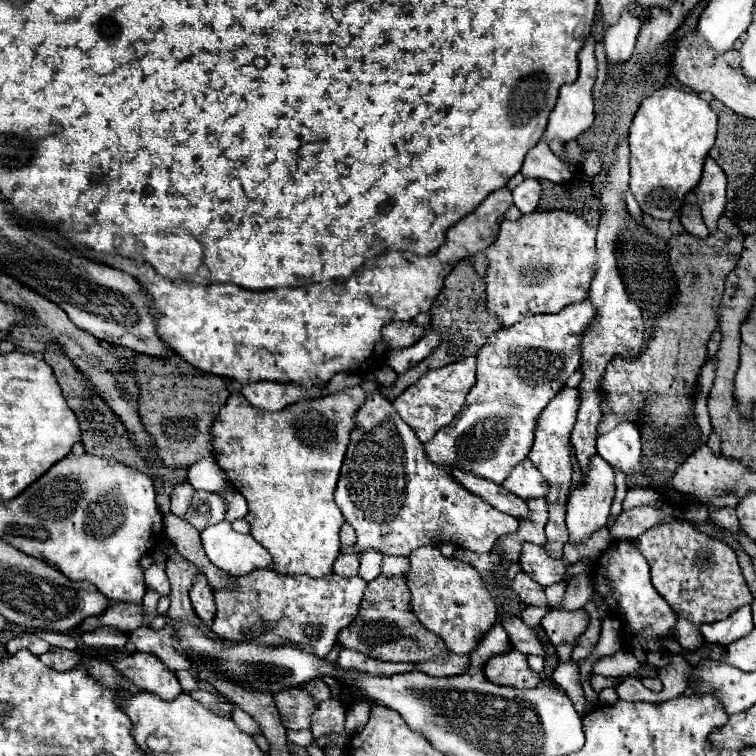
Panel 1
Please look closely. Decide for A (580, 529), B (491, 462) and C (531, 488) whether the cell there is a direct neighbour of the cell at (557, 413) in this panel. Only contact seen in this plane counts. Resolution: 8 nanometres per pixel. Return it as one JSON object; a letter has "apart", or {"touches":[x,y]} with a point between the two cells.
{"A":{"touches":[566,511]},"B":{"touches":[538,417]},"C":{"touches":[541,474]}}

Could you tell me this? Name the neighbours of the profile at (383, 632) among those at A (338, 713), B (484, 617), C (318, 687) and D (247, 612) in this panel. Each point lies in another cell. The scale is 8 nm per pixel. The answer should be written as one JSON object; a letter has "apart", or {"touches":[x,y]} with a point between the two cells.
{"A":"apart","B":{"touches":[419,619]},"C":"apart","D":{"touches":[357,612]}}

